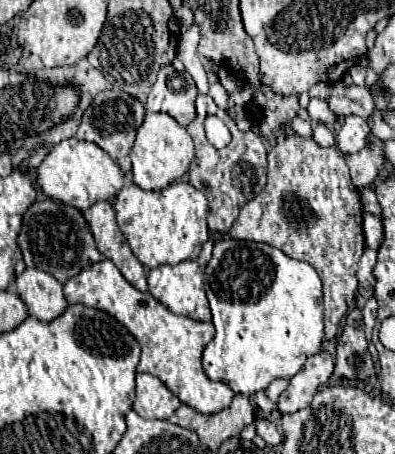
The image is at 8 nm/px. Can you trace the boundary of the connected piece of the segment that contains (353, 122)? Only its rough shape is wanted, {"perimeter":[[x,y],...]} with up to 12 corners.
{"perimeter":[[347,116],[337,134],[343,154],[365,146],[369,126],[365,118]]}

